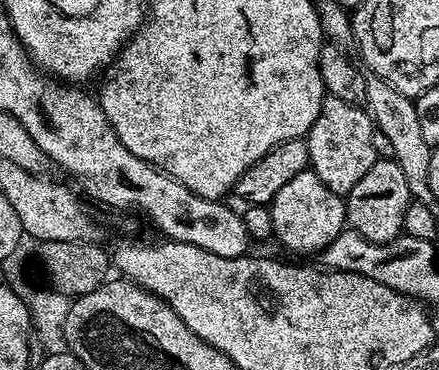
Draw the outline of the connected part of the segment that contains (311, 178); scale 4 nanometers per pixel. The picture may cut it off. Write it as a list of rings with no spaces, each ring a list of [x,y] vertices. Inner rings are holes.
[[[311,171],[296,175],[296,179],[284,183],[268,208],[272,215],[273,240],[294,253],[321,254],[322,248],[347,228],[345,200],[330,191]]]

